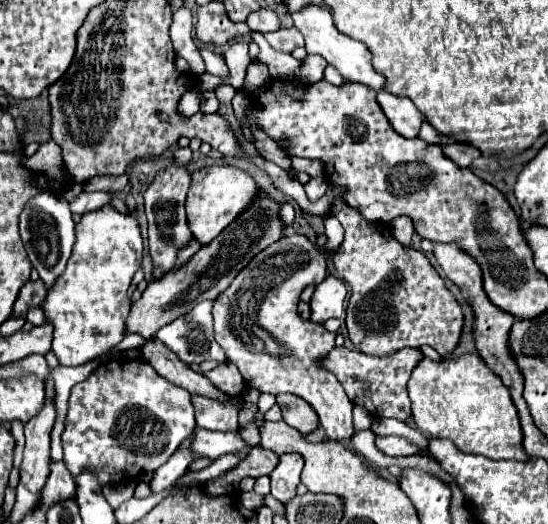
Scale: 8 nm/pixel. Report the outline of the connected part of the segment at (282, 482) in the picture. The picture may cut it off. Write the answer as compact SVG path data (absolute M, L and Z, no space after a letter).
M281 455L277 467L269 473L271 477L271 495L279 501L289 501L295 497L295 487L299 485L299 473L303 469L301 455Z

